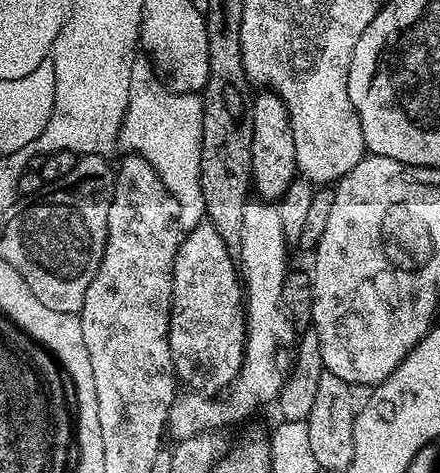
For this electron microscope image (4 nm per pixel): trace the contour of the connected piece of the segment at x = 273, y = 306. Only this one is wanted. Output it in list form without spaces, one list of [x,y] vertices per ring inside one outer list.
[[[249,199],[243,207],[239,277],[243,282],[245,323],[257,332],[257,350],[241,366],[237,380],[224,395],[206,395],[200,391],[185,391],[169,409],[168,436],[182,441],[196,433],[229,427],[245,421],[257,405],[276,402],[283,383],[293,369],[293,354],[297,347],[298,330],[281,308],[281,288],[285,282],[290,246],[283,235],[283,219],[279,219],[277,205],[260,199]]]

